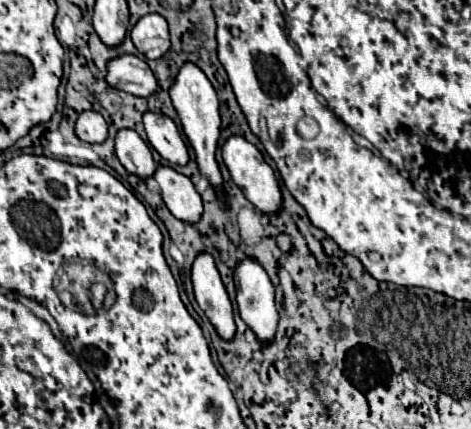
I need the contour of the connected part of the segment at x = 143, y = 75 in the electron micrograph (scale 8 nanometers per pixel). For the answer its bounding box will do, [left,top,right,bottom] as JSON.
[107,55,157,97]

